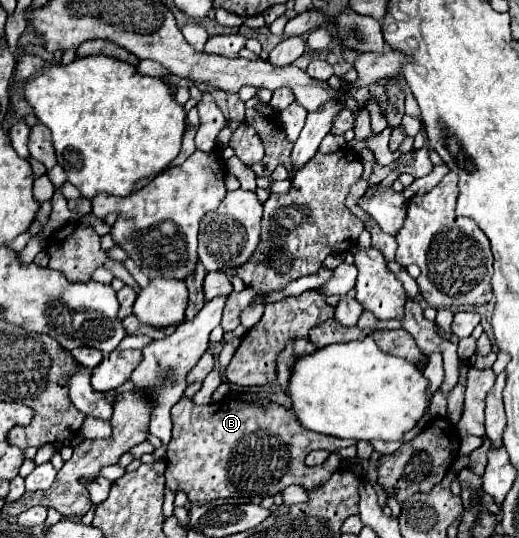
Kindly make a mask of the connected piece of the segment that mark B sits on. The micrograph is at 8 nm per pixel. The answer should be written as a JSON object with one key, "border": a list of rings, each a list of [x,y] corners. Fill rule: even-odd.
{"border":[[[181,398],[171,408],[171,420],[173,440],[171,448],[167,448],[165,488],[185,492],[191,504],[205,504],[229,496],[273,496],[291,484],[315,490],[339,468],[341,458],[333,450],[355,444],[305,430],[293,418],[293,412],[281,404],[251,406],[241,400],[221,400],[197,406],[191,398]],[[319,448],[329,450],[331,456],[321,466],[307,468],[305,456]]]}

